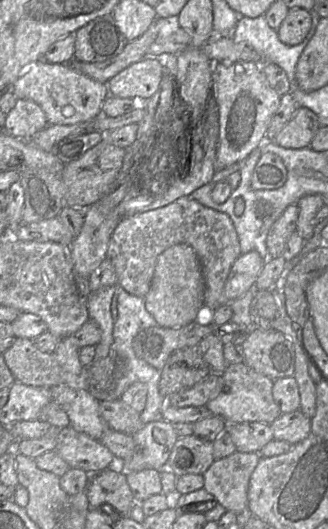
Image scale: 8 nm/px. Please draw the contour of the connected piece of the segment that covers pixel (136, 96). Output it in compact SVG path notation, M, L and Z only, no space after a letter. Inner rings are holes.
M146 56L120 71L107 82L109 95L144 102L160 87L164 67L154 57Z

